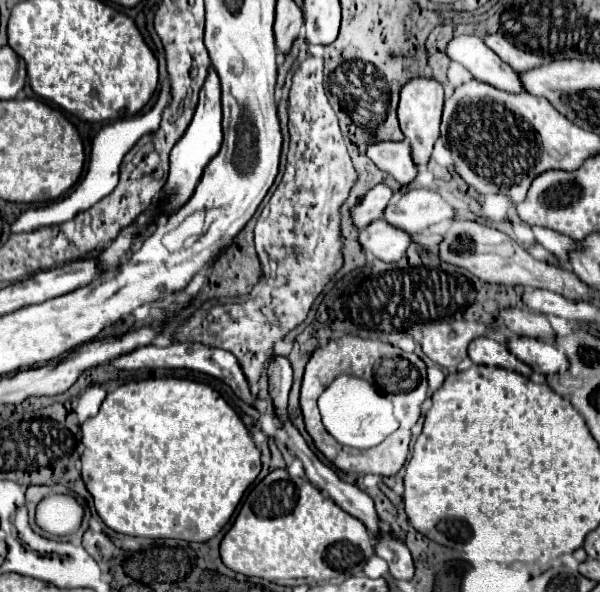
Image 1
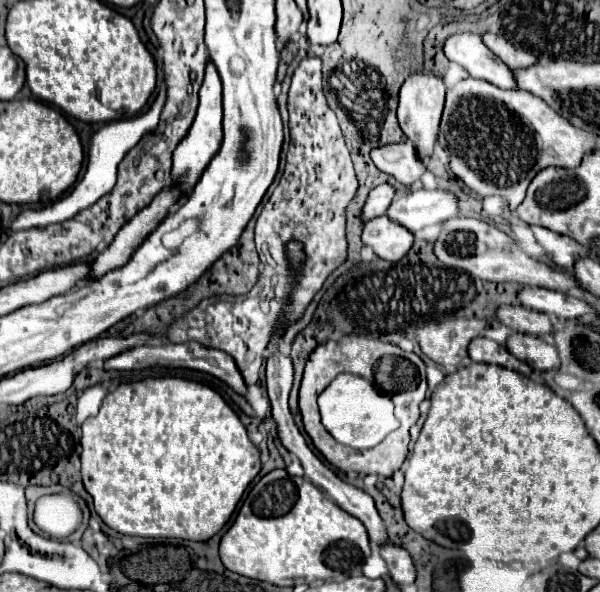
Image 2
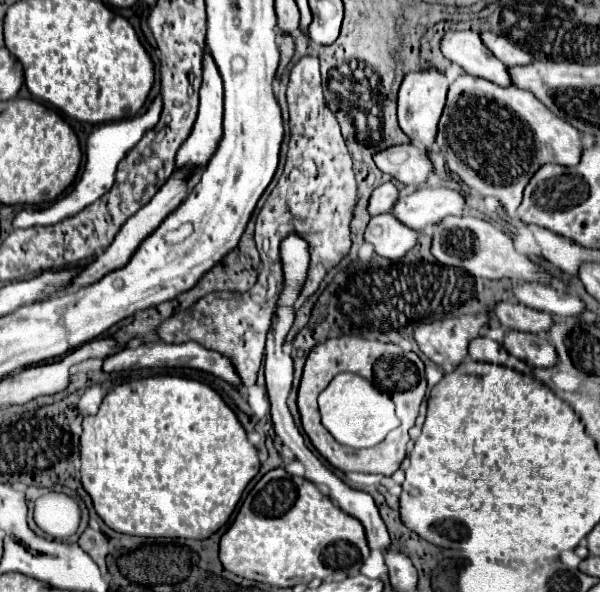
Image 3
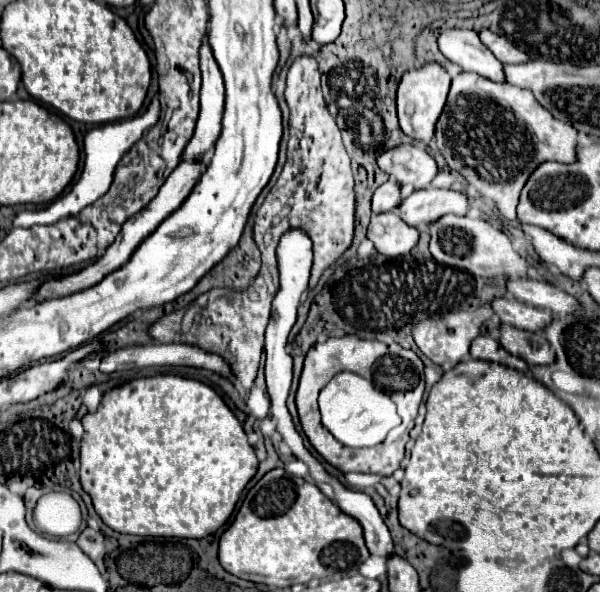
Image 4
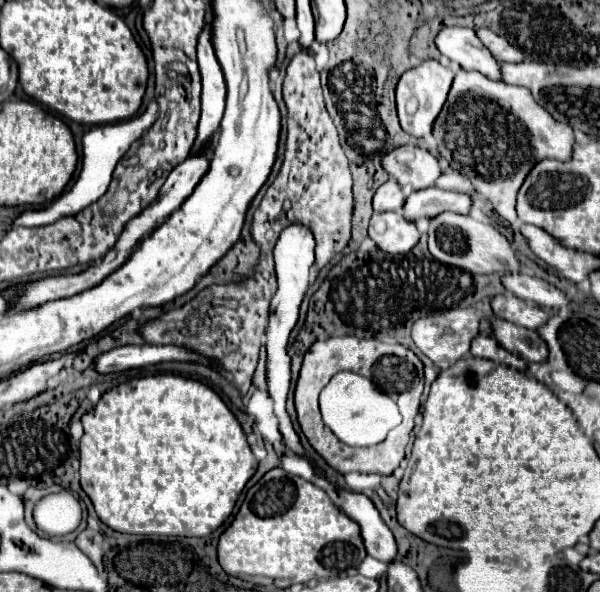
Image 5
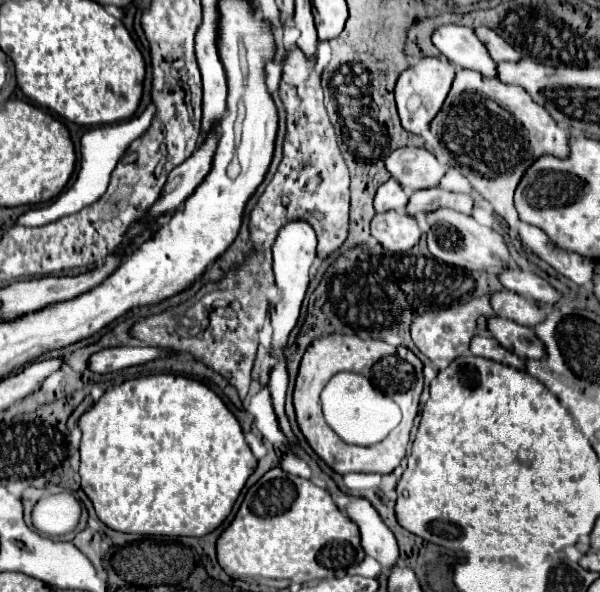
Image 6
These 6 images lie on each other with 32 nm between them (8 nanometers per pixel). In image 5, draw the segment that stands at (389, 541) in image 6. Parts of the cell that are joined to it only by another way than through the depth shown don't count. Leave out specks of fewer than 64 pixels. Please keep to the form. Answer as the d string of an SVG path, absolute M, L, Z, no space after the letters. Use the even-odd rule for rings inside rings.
M338 486L338 496L342 498L342 510L360 524L368 554L386 564L392 562L396 558L396 542L392 532L380 518L376 506L372 504L372 500L364 494L342 490L340 486Z

